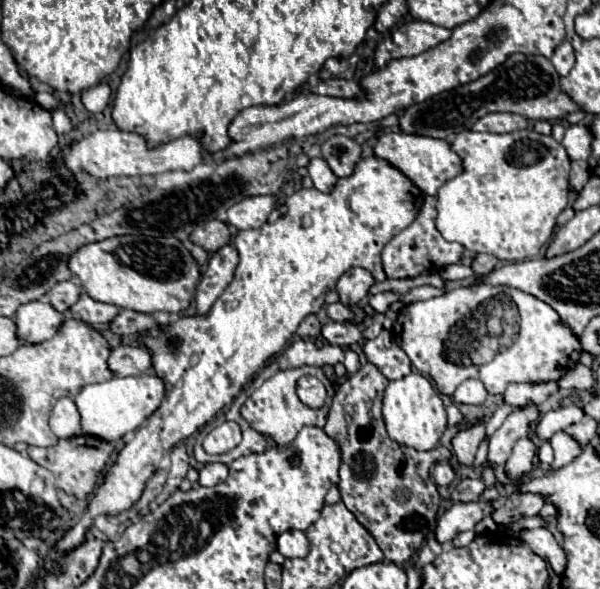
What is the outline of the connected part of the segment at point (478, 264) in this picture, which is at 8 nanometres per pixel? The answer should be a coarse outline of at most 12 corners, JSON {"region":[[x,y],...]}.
{"region":[[489,254],[473,258],[475,274],[489,274],[497,266],[497,258]]}

